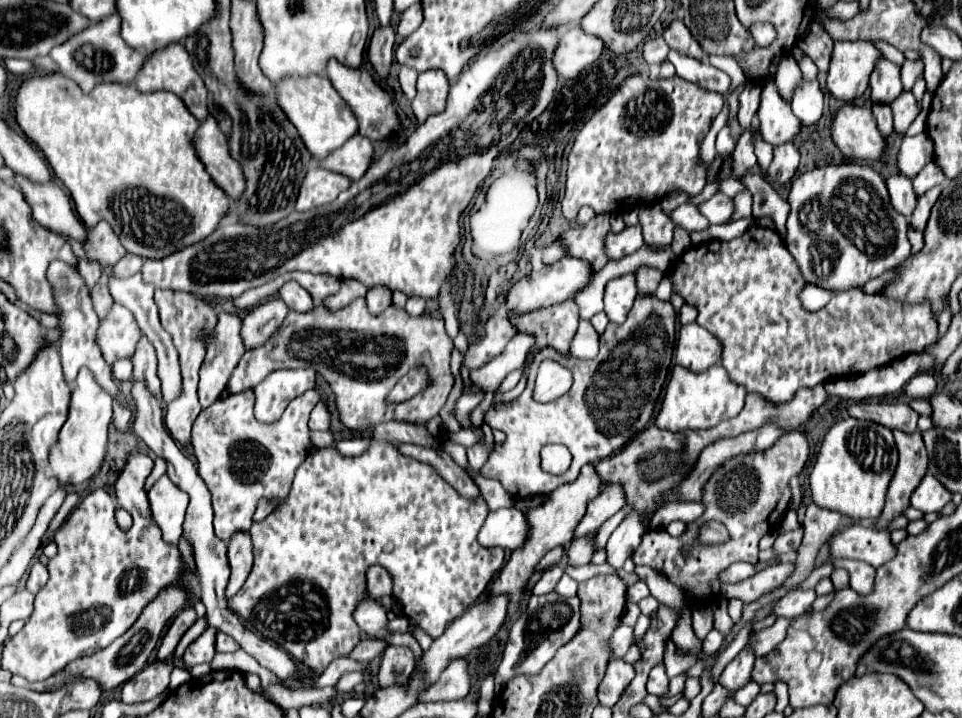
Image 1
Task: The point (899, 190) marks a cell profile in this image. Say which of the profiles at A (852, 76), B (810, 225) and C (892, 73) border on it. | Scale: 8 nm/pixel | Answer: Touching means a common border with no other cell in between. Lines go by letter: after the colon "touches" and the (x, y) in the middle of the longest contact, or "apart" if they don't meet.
A: apart
B: touches (891, 202)
C: apart

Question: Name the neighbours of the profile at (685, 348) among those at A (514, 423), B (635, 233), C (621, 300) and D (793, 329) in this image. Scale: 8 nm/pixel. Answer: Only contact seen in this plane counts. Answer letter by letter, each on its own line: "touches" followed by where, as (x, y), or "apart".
A: touches (674, 348)
B: apart
C: apart
D: touches (714, 337)

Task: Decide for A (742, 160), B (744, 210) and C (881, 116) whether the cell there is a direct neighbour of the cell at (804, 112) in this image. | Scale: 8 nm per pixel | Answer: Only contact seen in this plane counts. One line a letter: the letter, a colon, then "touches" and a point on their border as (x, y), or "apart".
A: apart
B: apart
C: apart

